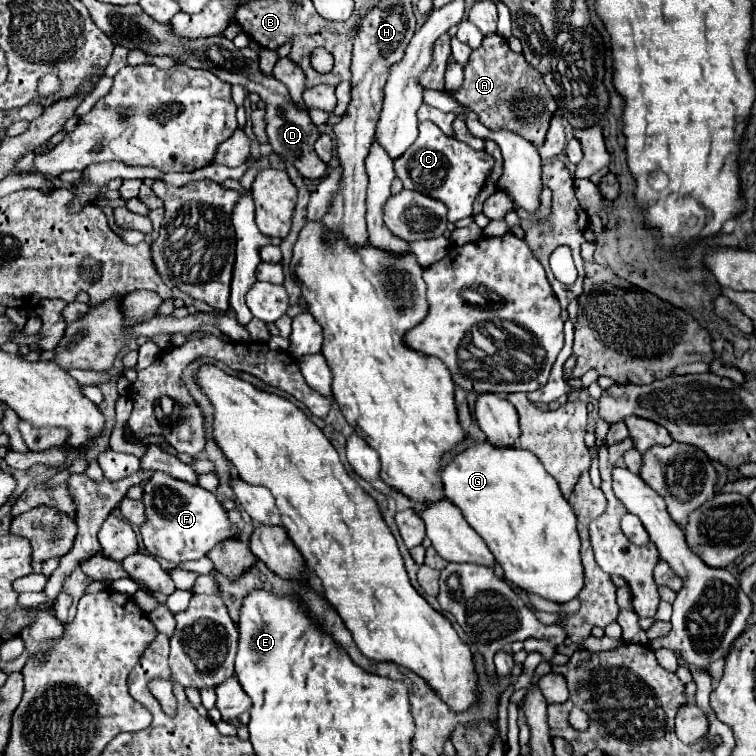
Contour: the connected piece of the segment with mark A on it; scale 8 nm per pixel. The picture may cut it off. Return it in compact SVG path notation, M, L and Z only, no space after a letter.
M488 34L488 36L484 36L482 46L480 46L478 50L472 50L472 54L470 54L470 58L468 58L468 64L464 64L464 82L462 82L462 86L460 86L456 92L452 92L452 98L454 98L458 104L462 104L462 106L470 108L472 112L476 112L478 120L480 120L488 130L512 130L512 132L516 132L516 134L524 136L526 140L534 142L536 146L540 146L540 144L544 142L544 136L546 136L548 126L550 126L550 118L552 118L552 114L556 112L556 100L552 98L552 94L550 94L550 98L548 98L548 88L546 88L546 84L544 84L544 80L542 80L540 72L538 72L538 70L534 70L534 68L524 60L524 56L522 56L522 54L512 52L512 50L510 50L510 46L508 46L508 42L506 42L506 38L502 38L500 34Z

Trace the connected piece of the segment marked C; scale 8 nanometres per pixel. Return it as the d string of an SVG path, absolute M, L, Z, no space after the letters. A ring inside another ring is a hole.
M420 122L418 128L418 140L394 162L396 176L404 182L404 188L444 202L448 208L448 222L472 216L472 202L486 182L494 158L486 150L474 150L452 136L444 136L444 132L432 122Z

